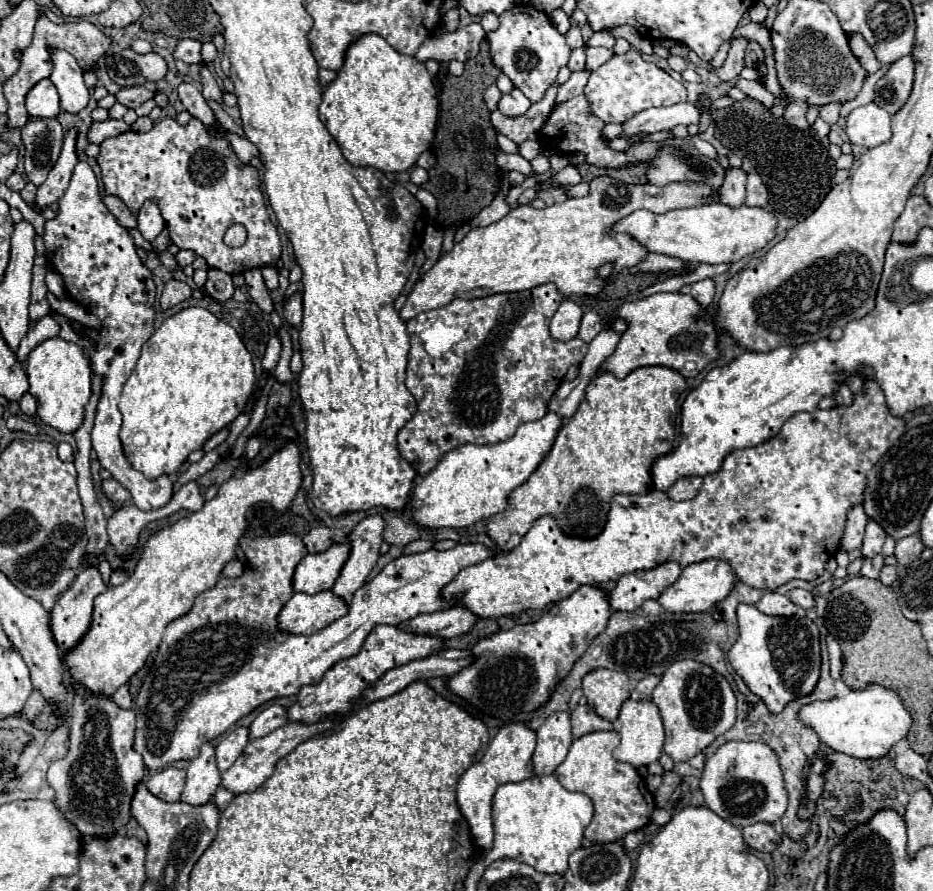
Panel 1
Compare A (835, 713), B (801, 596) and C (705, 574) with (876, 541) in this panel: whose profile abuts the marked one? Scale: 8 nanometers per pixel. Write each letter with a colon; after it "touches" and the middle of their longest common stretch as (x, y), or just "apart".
A: apart
B: apart
C: apart

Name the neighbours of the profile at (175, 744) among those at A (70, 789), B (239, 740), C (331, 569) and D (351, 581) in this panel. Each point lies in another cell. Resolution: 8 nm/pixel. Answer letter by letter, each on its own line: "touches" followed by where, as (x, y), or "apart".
A: touches (133, 742)
B: touches (228, 730)
C: touches (294, 571)
D: touches (356, 591)

